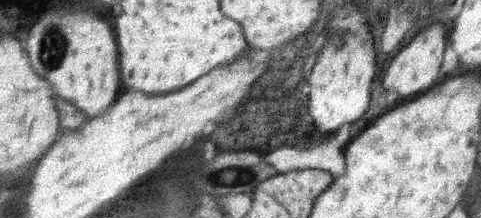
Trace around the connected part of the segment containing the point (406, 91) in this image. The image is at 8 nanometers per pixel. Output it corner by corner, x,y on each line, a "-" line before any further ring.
432,24
423,28
416,37
414,37
408,46
403,47
395,58
391,61
386,75
384,75
384,89
388,91
394,90
398,94
398,99
402,97
404,101
424,93
432,88
436,83
436,75
440,71
442,65
442,57
444,57
444,41
446,41
446,31
442,24

